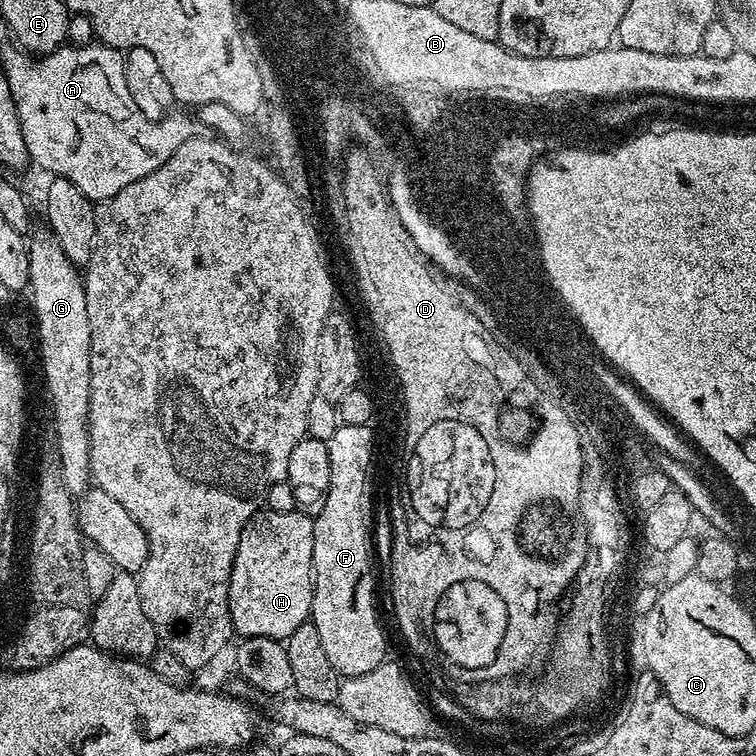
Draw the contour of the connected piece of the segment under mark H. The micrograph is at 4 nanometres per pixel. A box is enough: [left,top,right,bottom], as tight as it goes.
[228,510,314,642]

